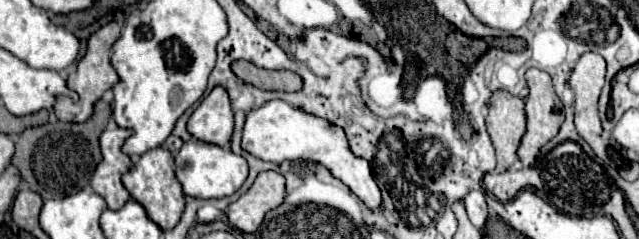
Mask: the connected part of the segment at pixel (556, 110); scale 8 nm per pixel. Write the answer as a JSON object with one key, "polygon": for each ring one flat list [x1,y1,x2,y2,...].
{"polygon":[[527,69,525,73,525,79,527,79,527,85,529,85,529,95,525,99,525,113,527,113,527,133,521,141,521,147,519,147,519,159,523,161,525,167,533,165,537,155,539,155,539,149,549,143,557,131,561,129,563,121,565,121,565,111,563,111,563,105,559,101,559,97,555,95,553,91,553,83,551,83,551,77,541,71,541,69]]}

